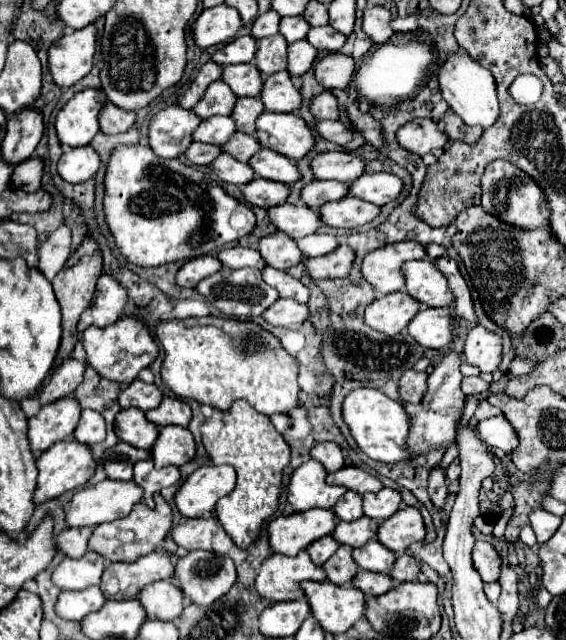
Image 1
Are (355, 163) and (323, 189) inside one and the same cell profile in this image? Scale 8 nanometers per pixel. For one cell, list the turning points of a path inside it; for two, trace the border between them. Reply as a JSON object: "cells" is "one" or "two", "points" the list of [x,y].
{"cells":"two","points":[[315,179],[342,182],[348,184],[349,186]]}

